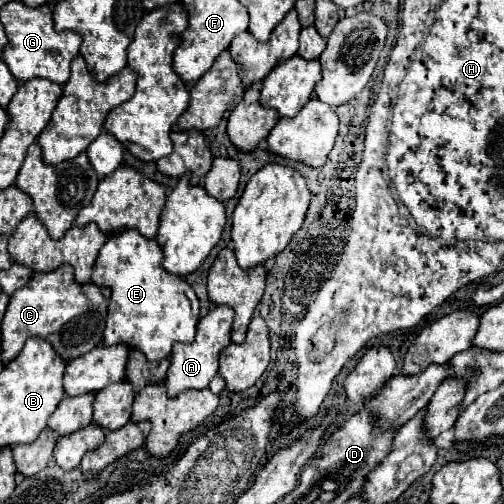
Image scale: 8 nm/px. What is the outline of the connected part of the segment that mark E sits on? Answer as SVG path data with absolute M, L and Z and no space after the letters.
M135 230L115 232L101 248L93 278L99 286L111 288L109 316L103 344L127 344L141 350L147 360L161 360L171 354L173 342L193 342L199 320L199 300L185 278L163 268L163 248L155 238L147 240Z

